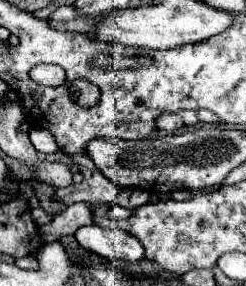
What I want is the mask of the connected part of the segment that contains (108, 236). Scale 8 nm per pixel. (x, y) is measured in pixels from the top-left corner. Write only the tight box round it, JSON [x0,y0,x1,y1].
[75,226,145,262]

